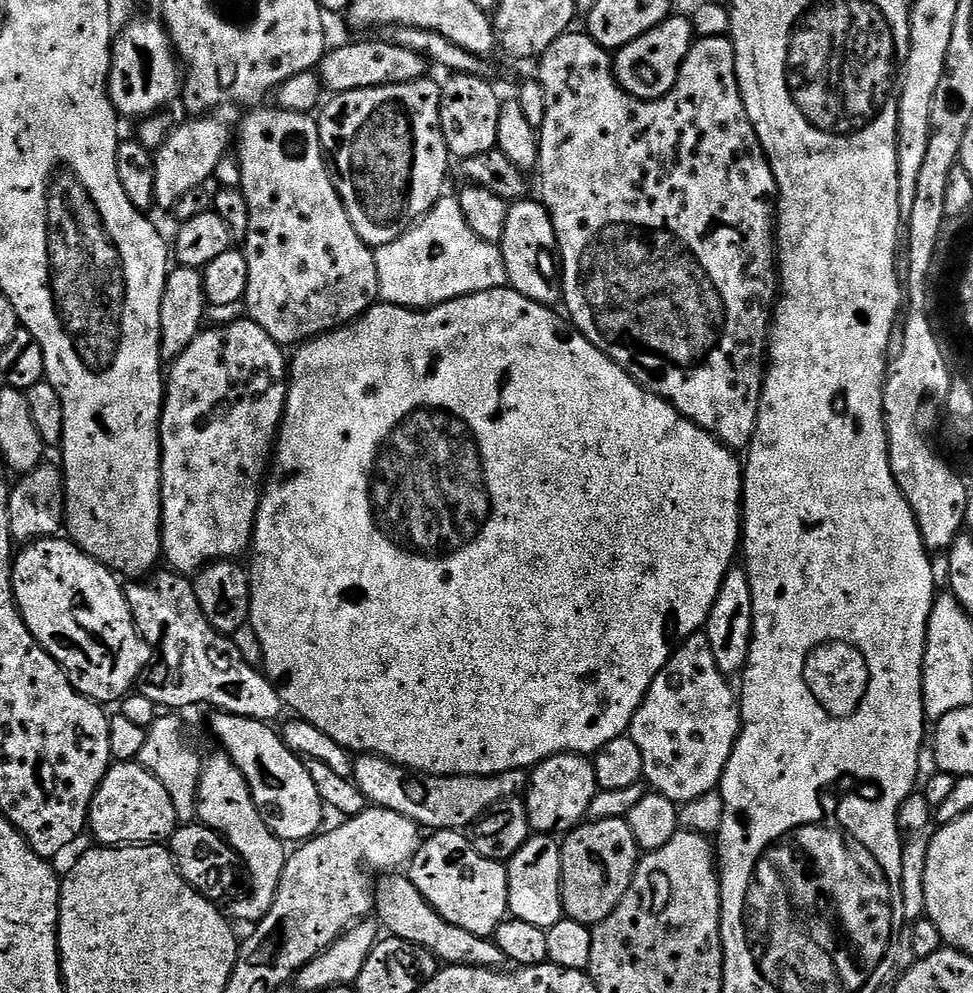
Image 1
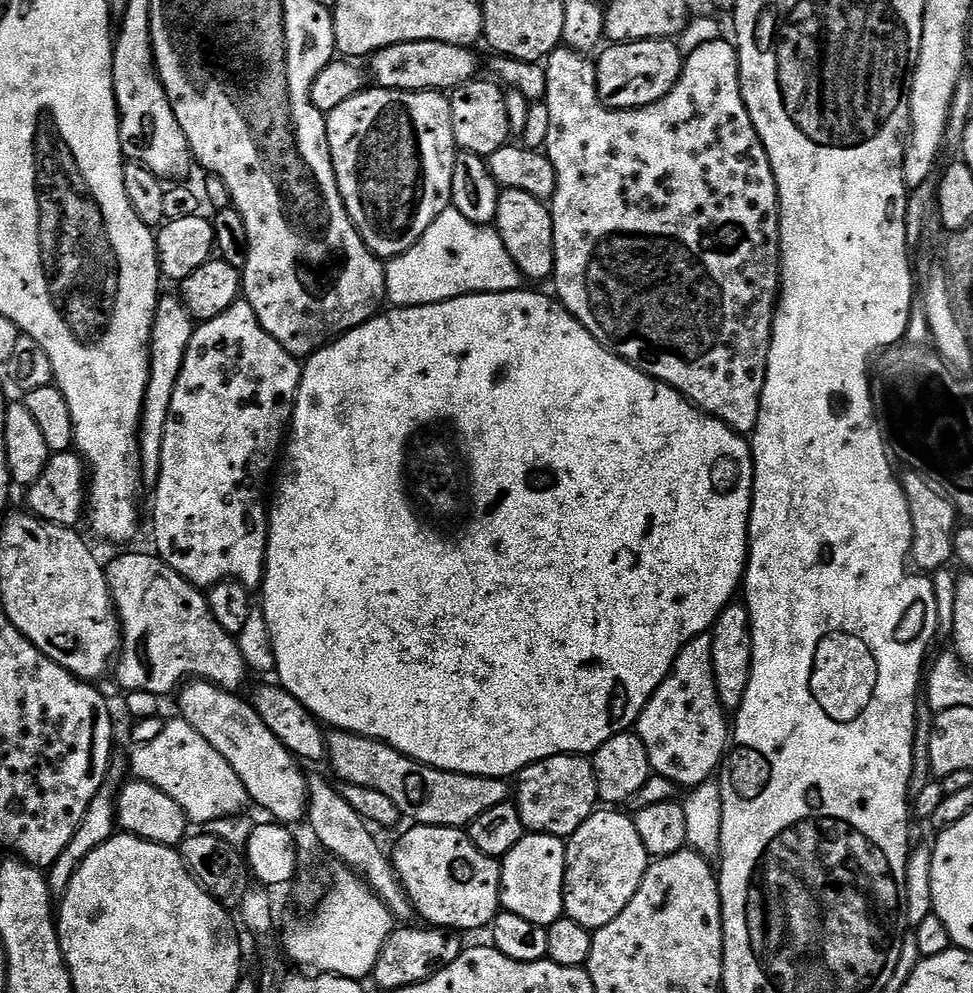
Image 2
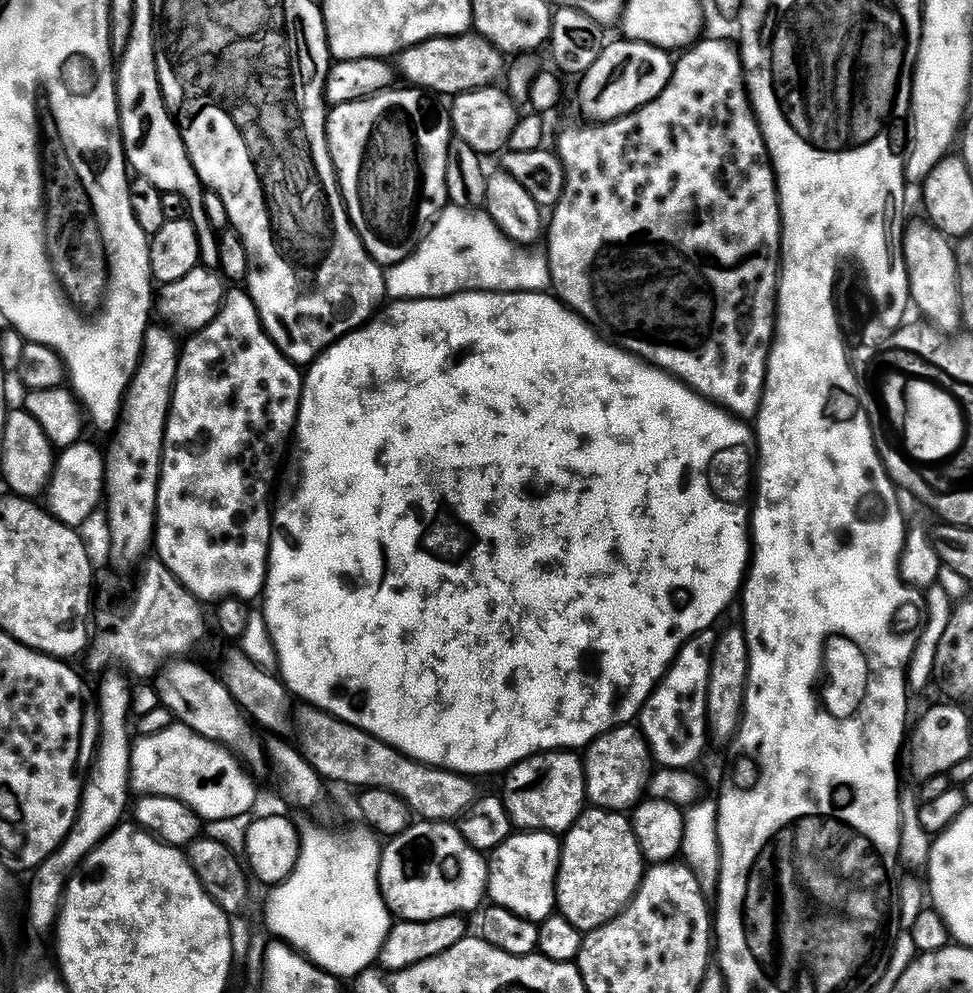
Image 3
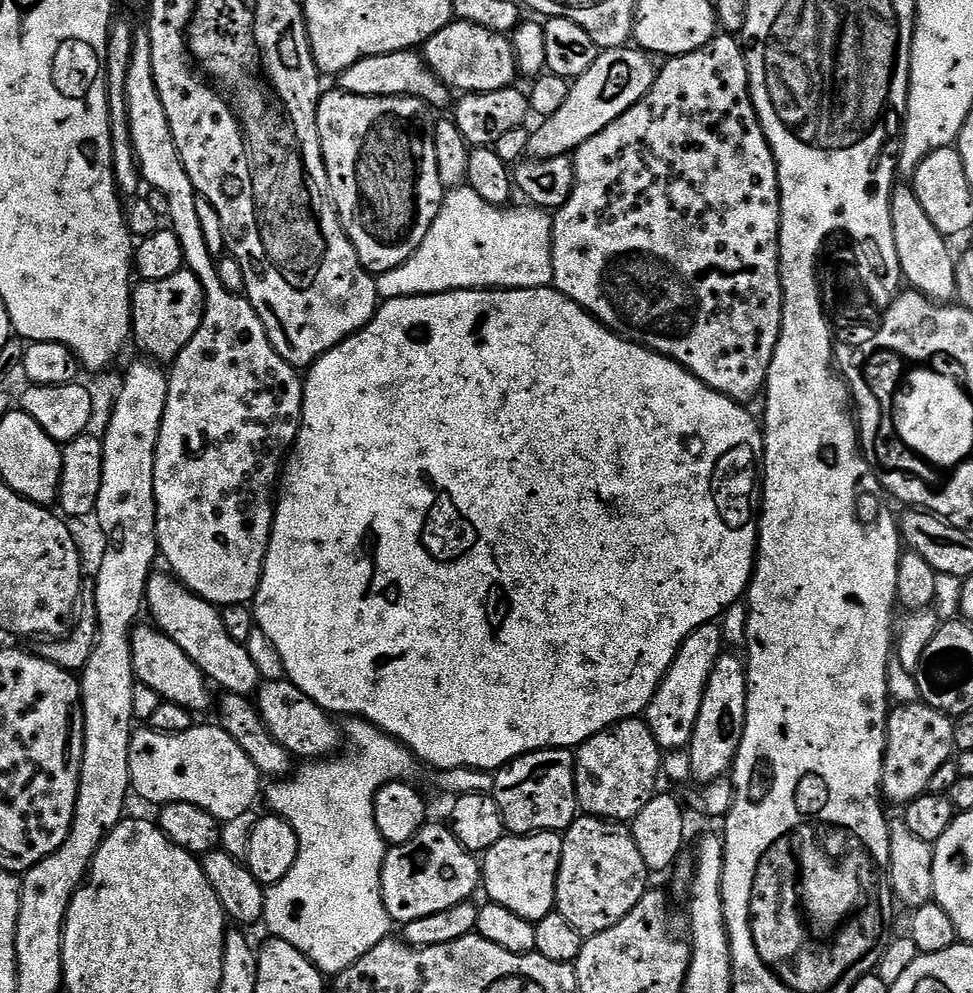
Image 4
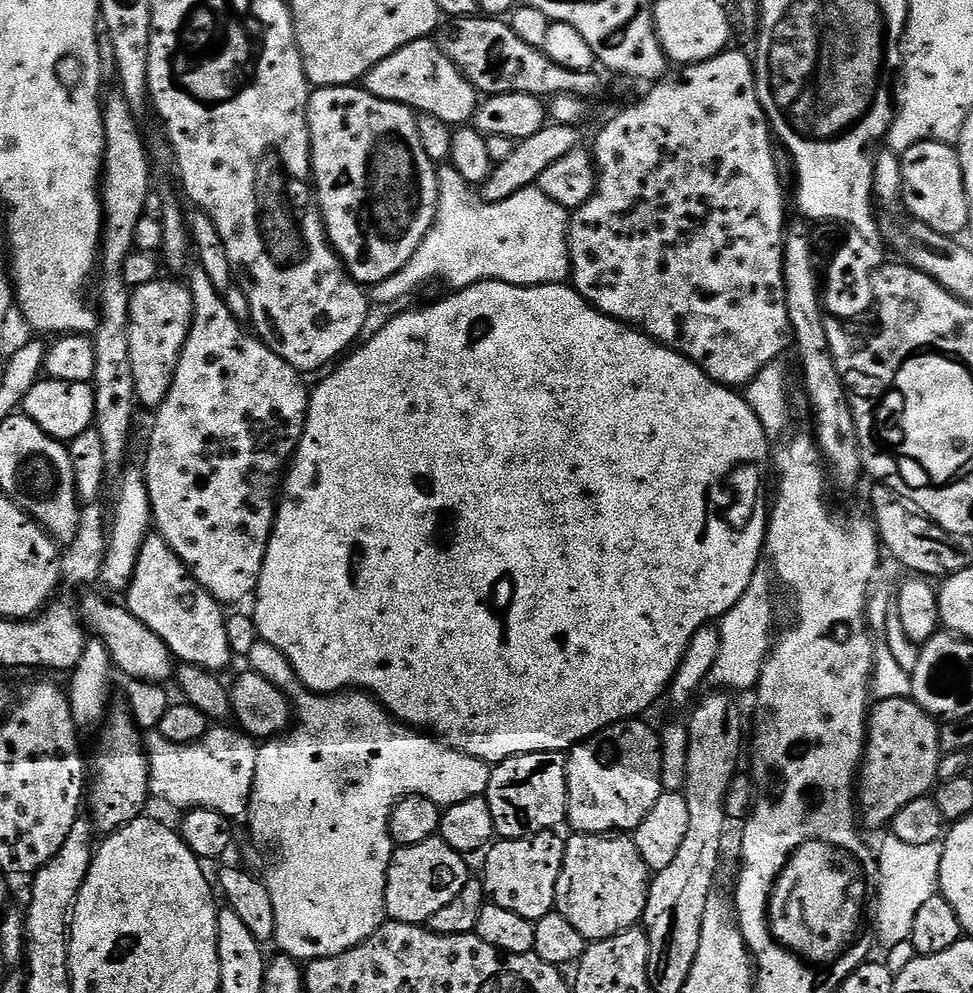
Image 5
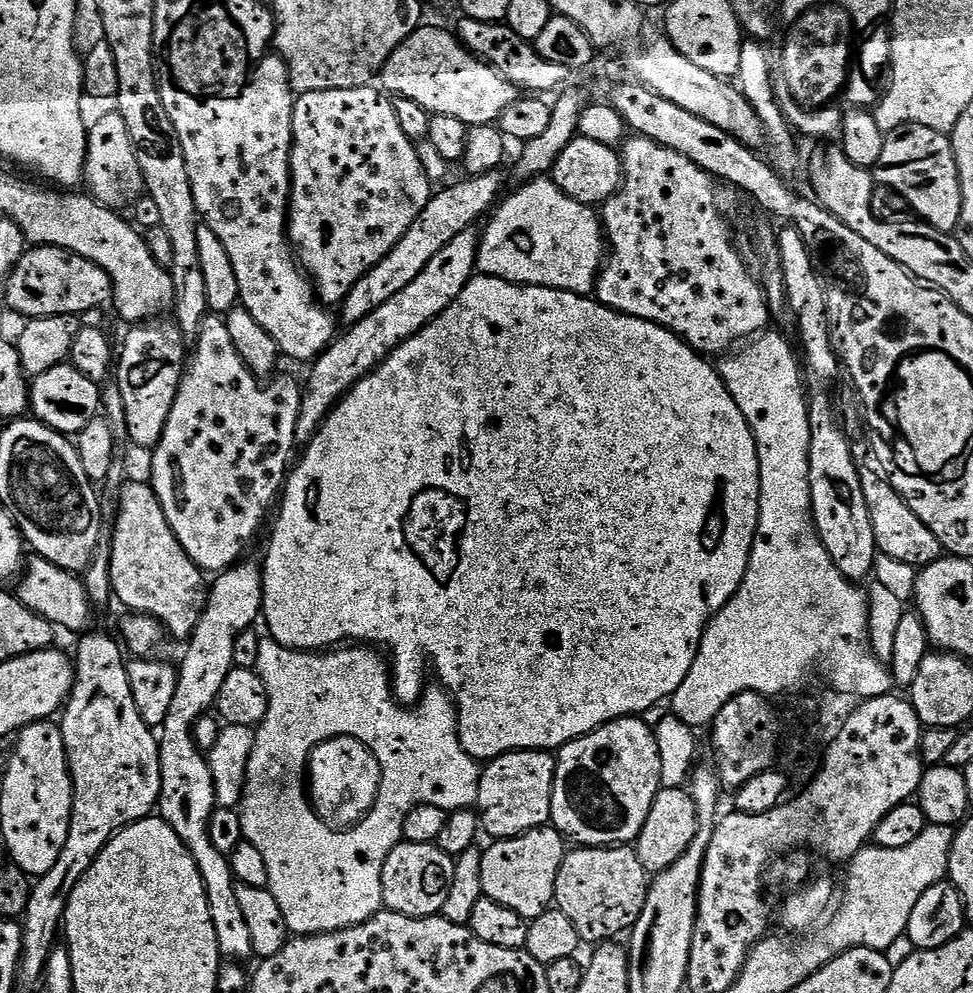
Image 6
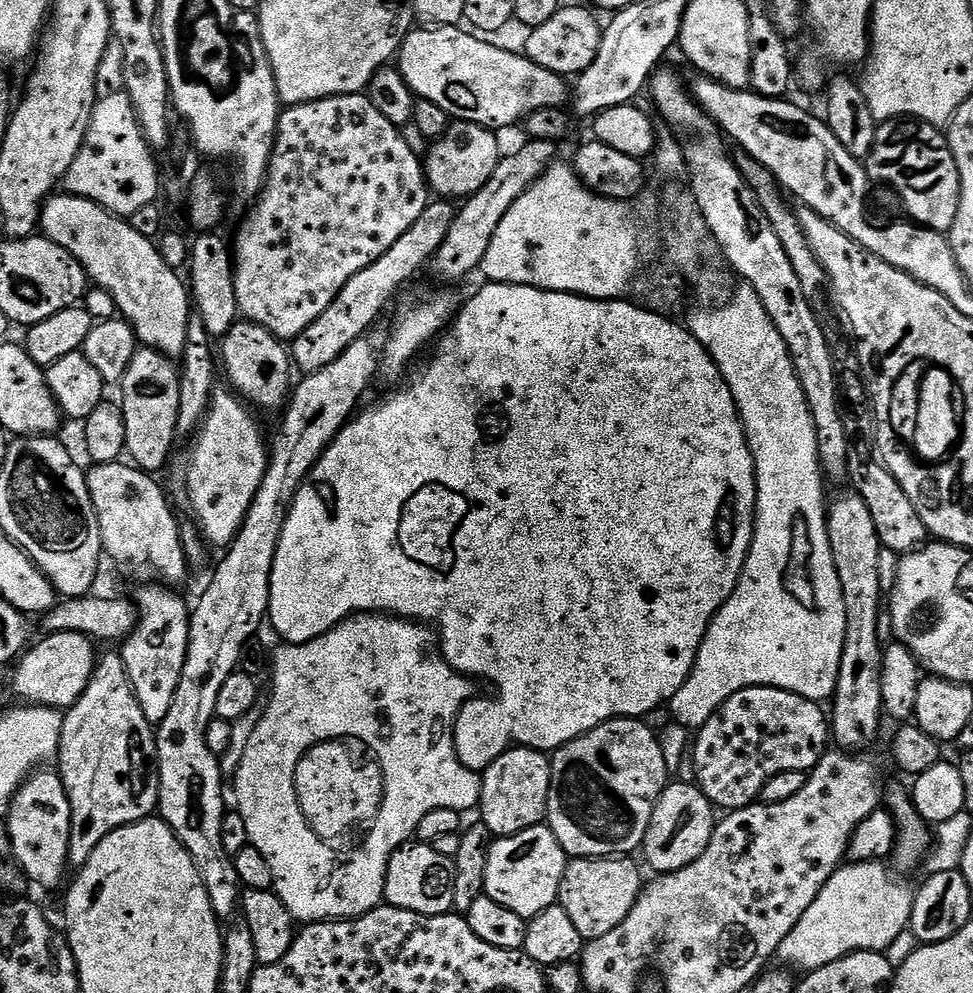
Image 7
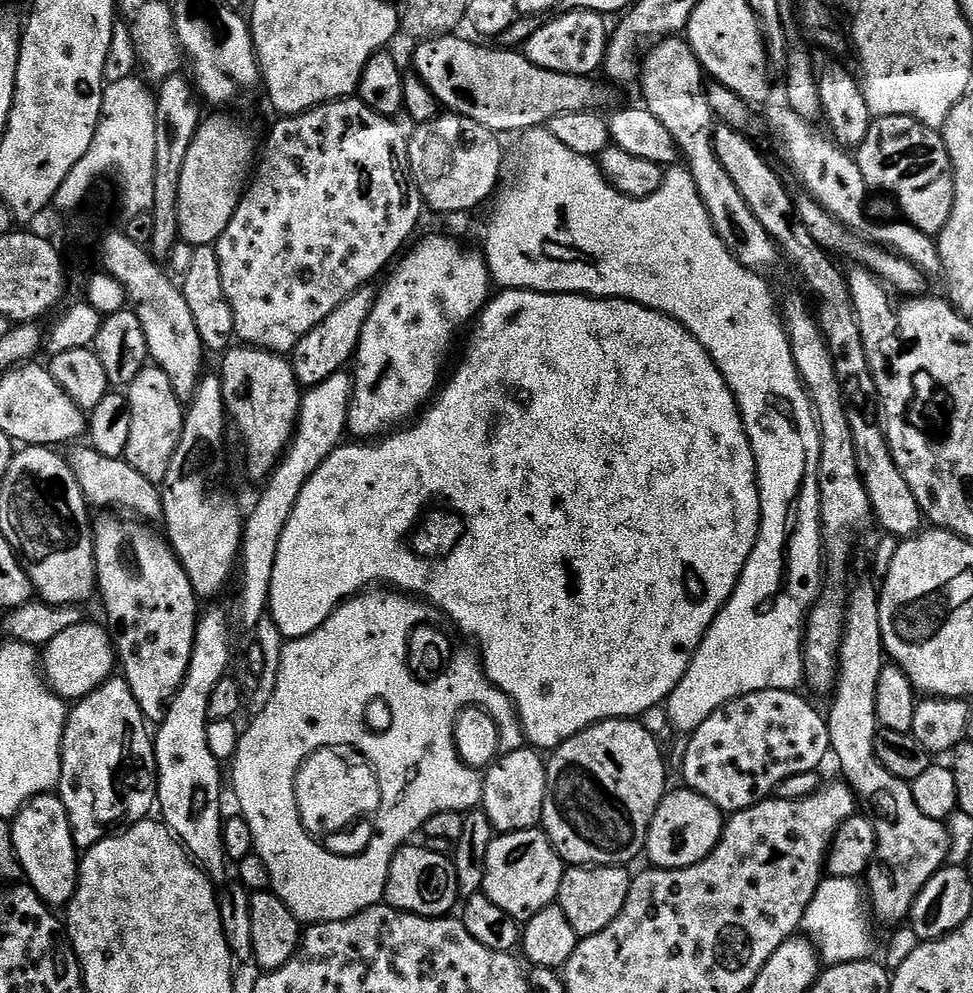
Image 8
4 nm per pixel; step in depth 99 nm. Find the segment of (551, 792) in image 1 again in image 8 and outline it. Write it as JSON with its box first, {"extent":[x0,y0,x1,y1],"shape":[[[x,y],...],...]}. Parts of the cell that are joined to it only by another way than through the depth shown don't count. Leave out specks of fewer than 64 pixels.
{"extent":[482,746,548,833],"shape":[[[525,746],[493,759],[483,773],[482,807],[497,833],[521,832],[537,827],[544,819],[548,765],[537,749]]]}

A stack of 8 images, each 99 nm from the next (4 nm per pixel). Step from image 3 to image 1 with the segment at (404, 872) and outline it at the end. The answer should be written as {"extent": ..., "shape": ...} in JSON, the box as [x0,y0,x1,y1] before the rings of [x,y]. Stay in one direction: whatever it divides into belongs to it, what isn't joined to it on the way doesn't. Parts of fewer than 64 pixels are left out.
{"extent":[410,830,510,937],"shape":[[[436,830],[429,836],[432,837],[429,840],[427,837],[421,843],[419,850],[416,851],[416,856],[410,861],[410,877],[414,886],[421,892],[429,906],[446,922],[462,927],[463,930],[468,930],[474,935],[495,937],[498,926],[510,916],[508,910],[508,889],[510,885],[507,867],[501,861],[483,857],[463,831],[441,832]]]}

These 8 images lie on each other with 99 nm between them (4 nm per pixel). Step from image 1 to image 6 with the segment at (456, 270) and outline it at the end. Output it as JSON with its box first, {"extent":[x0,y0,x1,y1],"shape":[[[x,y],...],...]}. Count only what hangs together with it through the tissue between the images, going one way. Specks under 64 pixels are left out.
{"extent":[479,178,606,293],"shape":[[[540,178],[521,188],[521,192],[499,205],[488,230],[483,231],[479,271],[512,284],[539,284],[542,288],[561,288],[563,292],[591,293],[606,260],[606,233],[601,217],[597,213],[595,216],[589,205],[570,198],[551,179]]]}

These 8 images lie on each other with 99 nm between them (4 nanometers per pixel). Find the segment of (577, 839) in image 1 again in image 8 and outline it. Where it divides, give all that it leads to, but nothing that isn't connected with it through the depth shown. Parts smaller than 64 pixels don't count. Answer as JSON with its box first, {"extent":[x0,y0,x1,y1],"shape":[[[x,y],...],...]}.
{"extent":[556,864,634,938],"shape":[[[606,864],[603,866],[572,866],[567,869],[562,878],[562,886],[558,886],[556,899],[566,918],[570,921],[570,926],[574,926],[574,934],[577,938],[593,936],[618,914],[622,914],[622,906],[626,906],[626,894],[630,894],[630,886],[634,879],[633,873],[628,873],[629,869],[624,866]]]}

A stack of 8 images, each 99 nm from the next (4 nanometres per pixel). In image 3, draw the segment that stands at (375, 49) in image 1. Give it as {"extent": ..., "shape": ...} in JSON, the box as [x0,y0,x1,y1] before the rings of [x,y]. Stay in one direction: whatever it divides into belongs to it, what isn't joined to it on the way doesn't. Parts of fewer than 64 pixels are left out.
{"extent":[398,34,506,98],"shape":[[[479,34],[439,36],[417,44],[414,48],[405,48],[398,57],[398,70],[403,79],[404,76],[408,79],[405,81],[409,85],[455,98],[463,92],[493,87],[499,81],[496,79],[505,75],[506,56]]]}

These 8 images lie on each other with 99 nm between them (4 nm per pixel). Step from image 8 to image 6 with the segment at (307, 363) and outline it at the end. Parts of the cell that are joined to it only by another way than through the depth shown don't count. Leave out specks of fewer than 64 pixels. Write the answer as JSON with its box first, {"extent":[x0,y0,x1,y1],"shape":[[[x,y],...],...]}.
{"extent":[342,170,504,326],"shape":[[[497,170],[481,176],[471,176],[464,178],[461,184],[452,184],[449,188],[442,189],[441,192],[439,189],[424,207],[420,217],[412,223],[412,229],[401,238],[394,250],[349,290],[342,305],[345,325],[353,326],[360,320],[365,320],[371,312],[378,310],[378,306],[394,298],[394,294],[406,290],[406,286],[410,286],[410,282],[414,282],[414,278],[418,278],[418,274],[426,270],[430,258],[434,258],[438,250],[454,242],[458,234],[469,231],[475,225],[472,223],[479,216],[486,215],[487,217],[493,211],[497,201],[501,199],[500,187],[504,184],[502,173],[503,171]]]}

